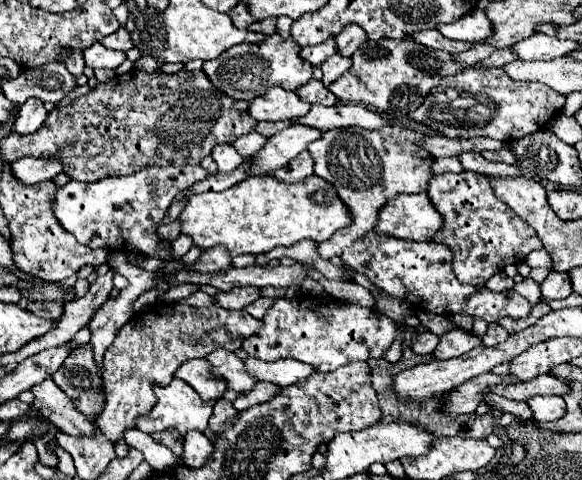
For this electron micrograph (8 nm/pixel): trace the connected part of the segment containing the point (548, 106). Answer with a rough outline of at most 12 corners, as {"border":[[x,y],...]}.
{"border":[[502,68],[446,76],[410,120],[446,138],[516,140],[564,96]]}

